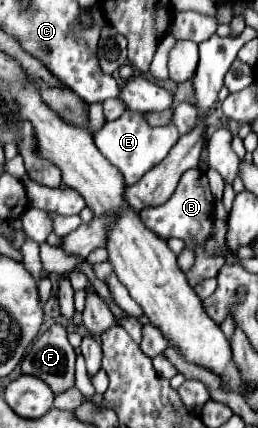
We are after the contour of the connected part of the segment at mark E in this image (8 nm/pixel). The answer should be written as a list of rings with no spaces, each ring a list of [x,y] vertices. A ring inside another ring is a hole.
[[[125,110],[121,114],[121,118],[107,122],[97,134],[93,137],[94,143],[105,156],[105,158],[114,166],[118,167],[119,172],[123,174],[125,186],[135,184],[145,172],[149,172],[153,166],[157,166],[159,162],[165,160],[165,156],[169,154],[169,150],[173,148],[173,144],[179,140],[179,132],[177,128],[165,126],[165,128],[153,128],[145,122],[141,112],[133,112],[133,110]]]

